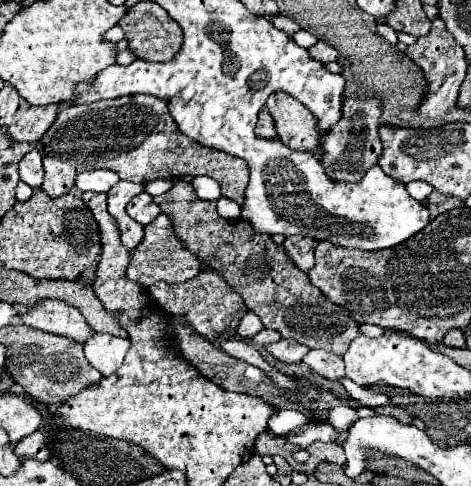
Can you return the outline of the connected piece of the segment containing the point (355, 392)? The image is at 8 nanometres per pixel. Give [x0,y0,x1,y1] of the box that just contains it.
[340,377,389,408]

